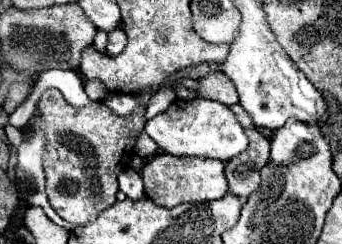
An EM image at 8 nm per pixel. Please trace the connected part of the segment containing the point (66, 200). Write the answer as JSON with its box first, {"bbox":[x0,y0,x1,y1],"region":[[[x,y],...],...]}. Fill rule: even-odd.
{"bbox":[39,89,145,225],"region":[[[47,89],[39,99],[39,113],[45,125],[47,137],[47,153],[45,153],[45,173],[47,173],[47,195],[51,207],[57,211],[59,217],[73,225],[85,225],[97,219],[97,215],[111,207],[117,201],[117,175],[129,167],[131,157],[135,155],[135,141],[143,131],[145,113],[137,111],[129,117],[117,117],[105,103],[93,101],[87,107],[73,107],[69,105],[61,91]]]}

